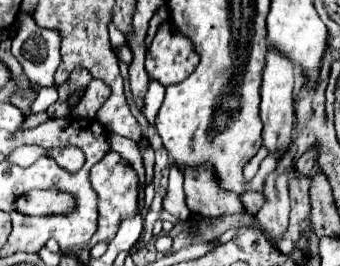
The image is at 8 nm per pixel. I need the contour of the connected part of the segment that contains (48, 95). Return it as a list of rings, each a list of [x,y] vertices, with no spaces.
[[[49,86],[49,88],[41,88],[39,96],[37,96],[37,102],[33,104],[31,112],[41,112],[41,110],[47,110],[53,102],[57,100],[57,86]]]

